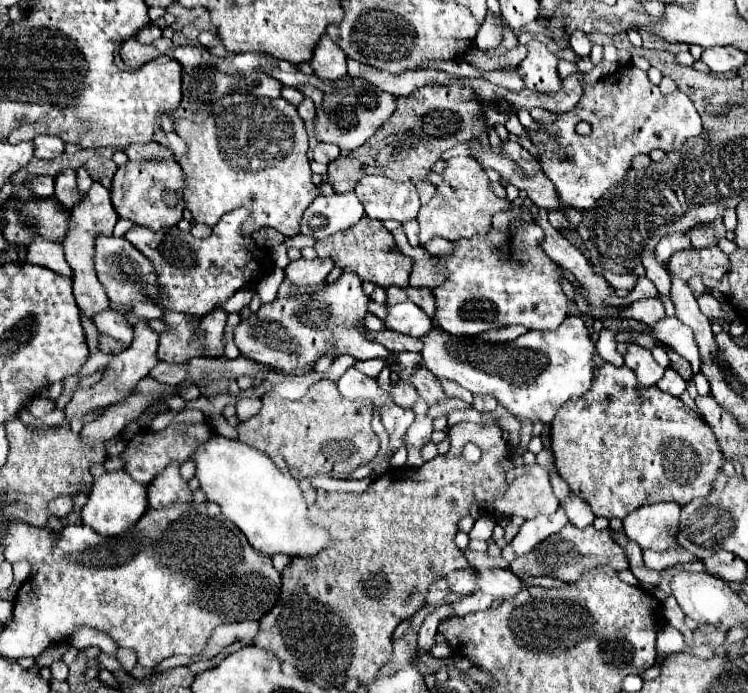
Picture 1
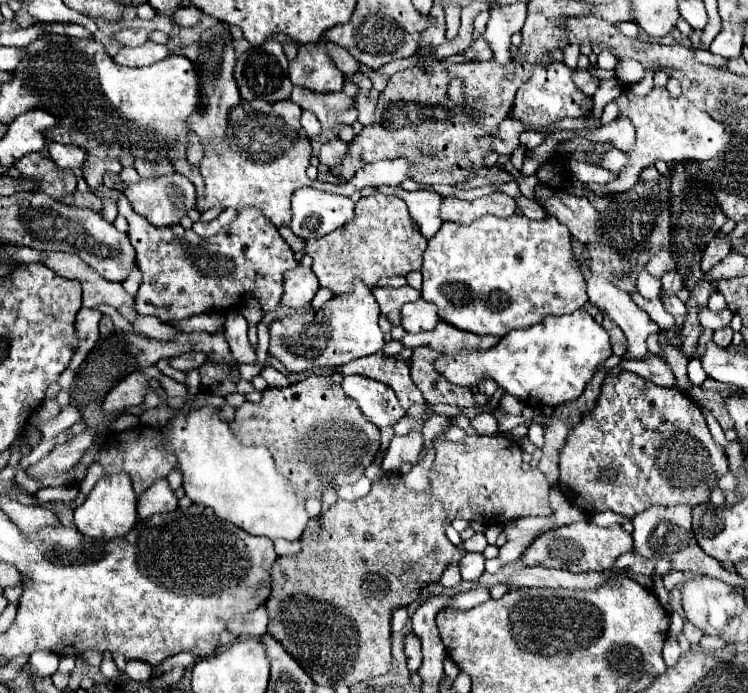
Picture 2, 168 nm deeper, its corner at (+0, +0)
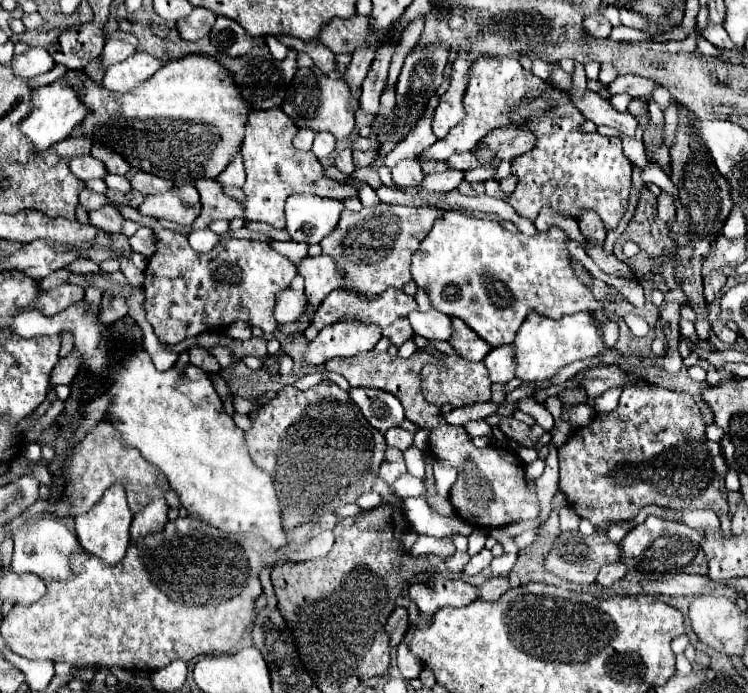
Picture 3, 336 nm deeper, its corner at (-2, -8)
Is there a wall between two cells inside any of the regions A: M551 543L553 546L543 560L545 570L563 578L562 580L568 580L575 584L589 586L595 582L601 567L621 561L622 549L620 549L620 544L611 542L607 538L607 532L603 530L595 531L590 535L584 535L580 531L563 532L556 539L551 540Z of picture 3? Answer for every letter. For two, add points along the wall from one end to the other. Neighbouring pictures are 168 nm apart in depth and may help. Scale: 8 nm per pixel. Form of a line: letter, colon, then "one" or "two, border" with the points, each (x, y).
A: one

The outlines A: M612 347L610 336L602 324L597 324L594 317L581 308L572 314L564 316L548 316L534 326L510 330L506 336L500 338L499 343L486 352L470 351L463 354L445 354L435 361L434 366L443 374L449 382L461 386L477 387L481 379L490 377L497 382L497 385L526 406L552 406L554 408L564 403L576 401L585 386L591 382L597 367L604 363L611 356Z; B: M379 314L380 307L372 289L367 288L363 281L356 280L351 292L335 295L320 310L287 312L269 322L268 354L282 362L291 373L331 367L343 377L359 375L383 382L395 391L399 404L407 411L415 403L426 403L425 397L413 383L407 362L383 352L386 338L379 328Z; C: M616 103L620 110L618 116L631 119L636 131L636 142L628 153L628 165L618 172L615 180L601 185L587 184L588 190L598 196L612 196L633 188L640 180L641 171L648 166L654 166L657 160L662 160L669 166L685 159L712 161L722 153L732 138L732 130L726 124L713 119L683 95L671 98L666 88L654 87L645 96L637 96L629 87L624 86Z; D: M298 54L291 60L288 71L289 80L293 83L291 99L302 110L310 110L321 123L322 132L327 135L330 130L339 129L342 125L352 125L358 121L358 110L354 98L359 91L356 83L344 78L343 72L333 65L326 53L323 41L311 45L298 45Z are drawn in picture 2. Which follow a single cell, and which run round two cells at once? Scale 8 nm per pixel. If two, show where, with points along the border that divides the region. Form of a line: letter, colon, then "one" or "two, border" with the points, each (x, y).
A: one
B: two, border (381, 350), (378, 349), (368, 355), (357, 357), (335, 368)
C: one
D: two, border (344, 78), (343, 86), (338, 92), (314, 92), (298, 86), (294, 87)

